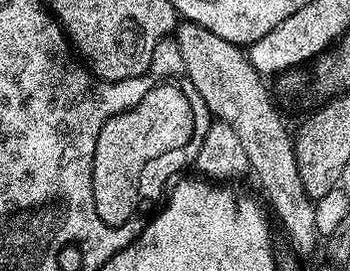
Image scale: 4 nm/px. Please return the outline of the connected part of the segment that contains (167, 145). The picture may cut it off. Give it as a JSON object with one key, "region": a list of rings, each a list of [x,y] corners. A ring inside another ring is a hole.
{"region":[[[173,82],[151,86],[133,108],[107,118],[98,133],[92,157],[95,214],[108,226],[127,224],[138,200],[141,169],[168,149],[187,148],[196,124],[196,114]]]}

